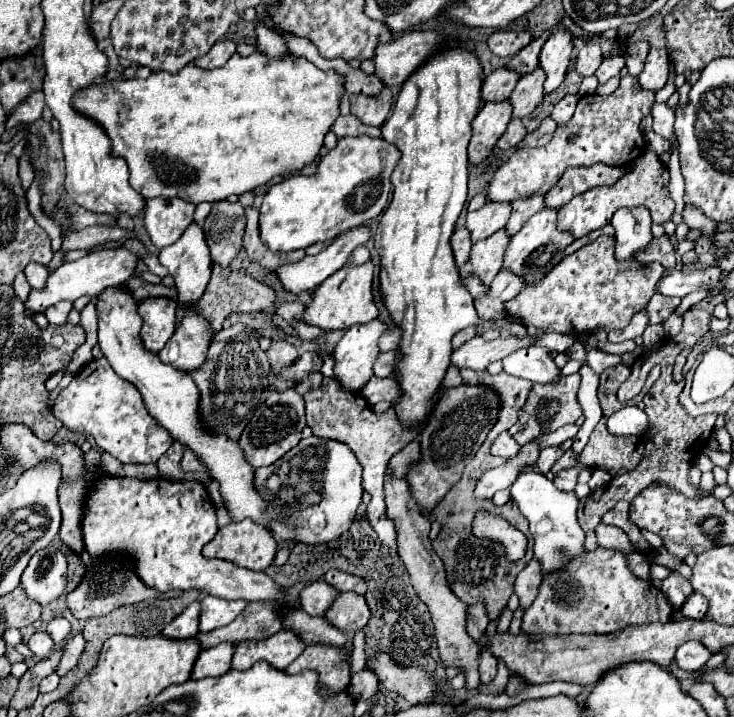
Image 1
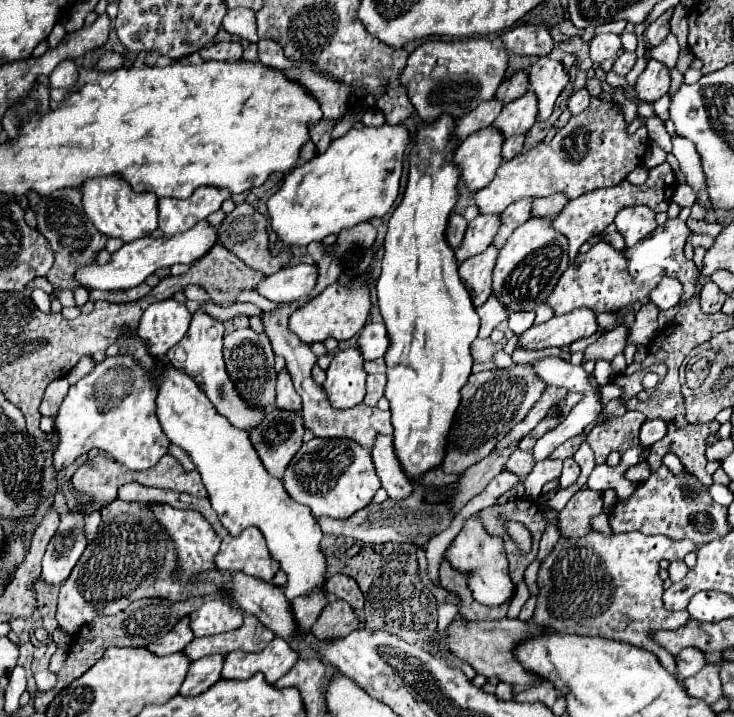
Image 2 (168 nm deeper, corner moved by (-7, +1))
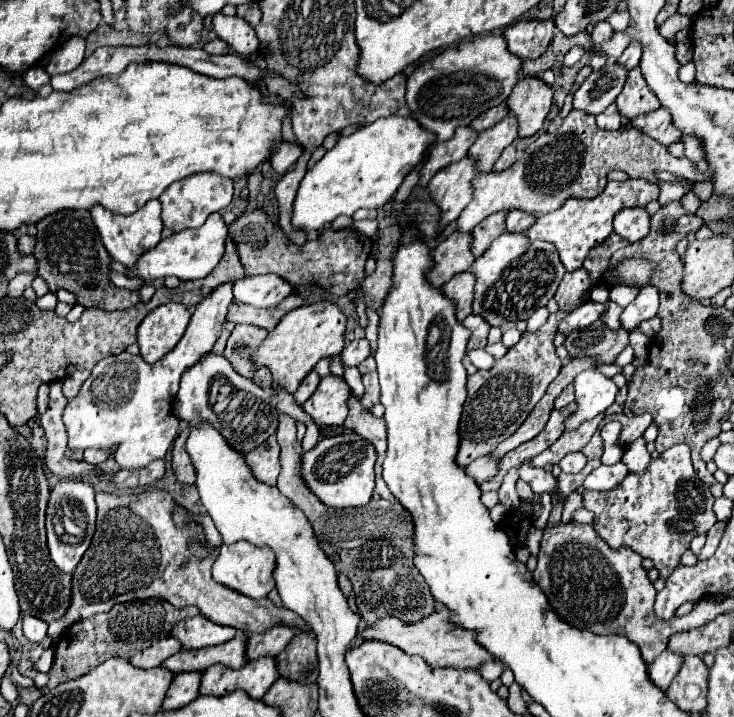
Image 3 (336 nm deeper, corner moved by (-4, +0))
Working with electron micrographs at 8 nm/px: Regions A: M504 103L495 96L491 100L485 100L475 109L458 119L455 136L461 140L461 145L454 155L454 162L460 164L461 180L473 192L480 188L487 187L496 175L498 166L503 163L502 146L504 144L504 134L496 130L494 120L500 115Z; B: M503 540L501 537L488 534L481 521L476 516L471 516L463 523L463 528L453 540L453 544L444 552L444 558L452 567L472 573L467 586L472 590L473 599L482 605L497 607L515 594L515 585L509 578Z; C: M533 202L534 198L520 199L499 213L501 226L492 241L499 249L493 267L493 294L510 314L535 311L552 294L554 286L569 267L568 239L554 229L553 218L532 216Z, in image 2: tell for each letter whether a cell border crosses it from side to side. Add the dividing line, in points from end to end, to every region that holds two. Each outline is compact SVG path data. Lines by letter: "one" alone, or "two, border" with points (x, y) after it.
A: two, border (493, 124), (490, 123), (481, 127), (461, 140)
B: one
C: two, border (532, 216), (509, 236), (499, 250)

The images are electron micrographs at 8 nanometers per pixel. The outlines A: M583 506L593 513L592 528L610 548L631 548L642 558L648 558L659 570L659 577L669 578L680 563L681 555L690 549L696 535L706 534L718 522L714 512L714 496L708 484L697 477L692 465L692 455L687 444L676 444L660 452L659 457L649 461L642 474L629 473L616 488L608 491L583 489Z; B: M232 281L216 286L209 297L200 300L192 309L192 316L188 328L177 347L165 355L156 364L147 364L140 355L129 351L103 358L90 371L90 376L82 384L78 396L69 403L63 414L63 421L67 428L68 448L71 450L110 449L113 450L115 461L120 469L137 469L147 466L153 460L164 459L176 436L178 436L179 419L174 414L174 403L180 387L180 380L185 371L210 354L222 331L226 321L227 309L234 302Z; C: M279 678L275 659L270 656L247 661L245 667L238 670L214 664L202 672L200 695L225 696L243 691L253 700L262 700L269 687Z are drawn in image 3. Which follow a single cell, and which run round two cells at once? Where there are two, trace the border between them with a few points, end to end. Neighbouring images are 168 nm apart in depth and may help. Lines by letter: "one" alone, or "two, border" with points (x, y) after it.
A: one
B: one
C: one

